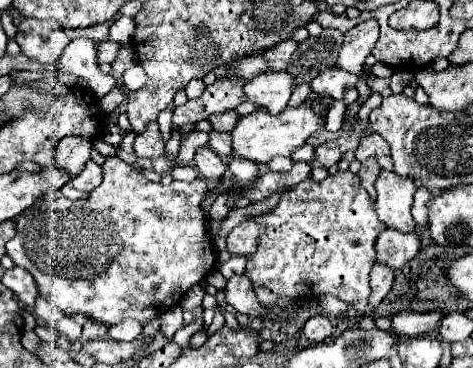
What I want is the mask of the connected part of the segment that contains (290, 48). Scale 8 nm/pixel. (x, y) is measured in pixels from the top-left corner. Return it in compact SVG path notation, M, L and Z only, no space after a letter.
M289 38L289 40L279 42L277 46L273 46L273 48L269 48L269 50L263 50L263 52L259 52L259 54L267 56L267 60L269 60L269 70L279 72L279 70L287 70L287 66L289 66L291 60L293 60L291 56L293 56L293 52L297 50L297 46L299 46L299 42L295 42L293 38Z

